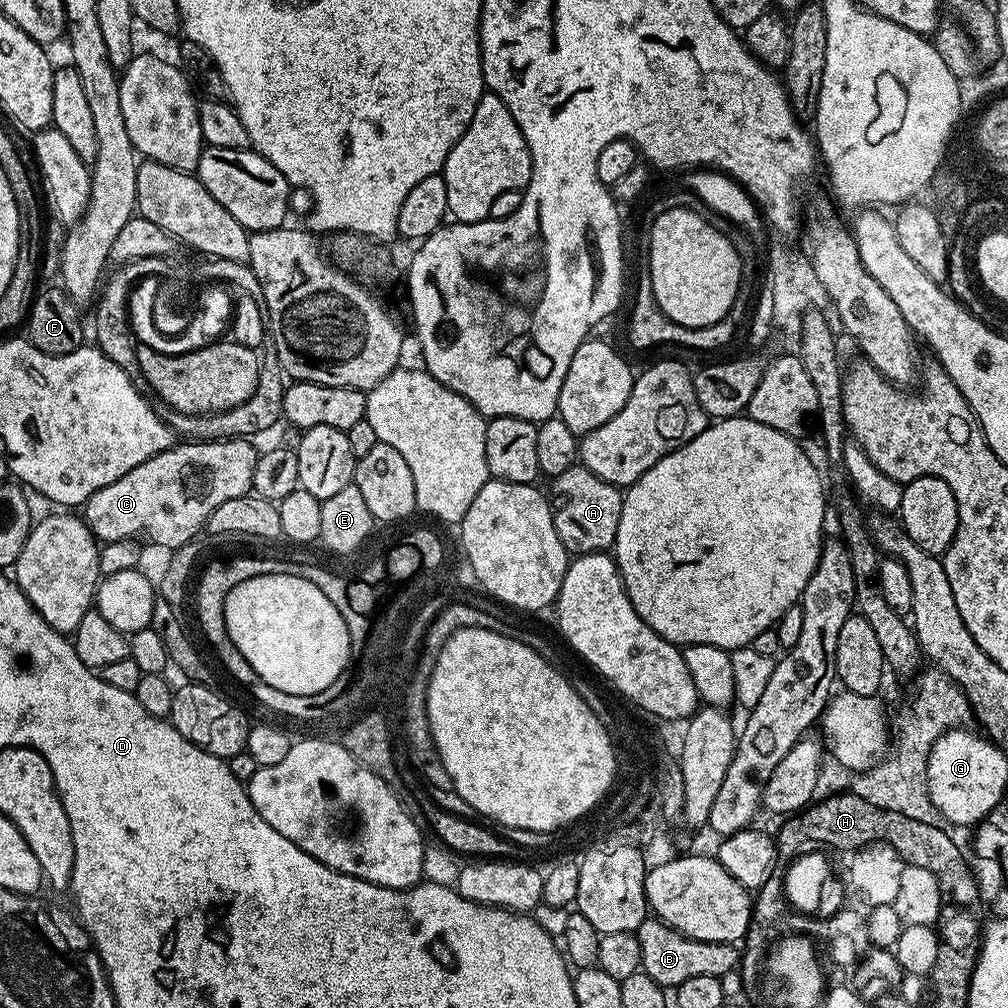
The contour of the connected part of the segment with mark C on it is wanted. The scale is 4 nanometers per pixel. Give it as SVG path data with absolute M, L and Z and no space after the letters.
M248 438L231 440L205 440L192 444L173 443L171 448L152 456L146 462L134 466L118 482L102 486L82 506L82 518L88 529L96 535L97 541L109 544L119 540L136 540L145 536L167 550L175 550L197 539L205 531L210 514L230 498L242 498L252 492L252 479L258 448Z

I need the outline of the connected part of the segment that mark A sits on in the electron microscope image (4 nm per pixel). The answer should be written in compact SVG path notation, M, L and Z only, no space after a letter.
M577 462L570 470L551 481L550 503L554 530L562 546L573 557L591 552L608 552L616 543L618 518L622 518L624 492L619 487L598 478L590 469Z

